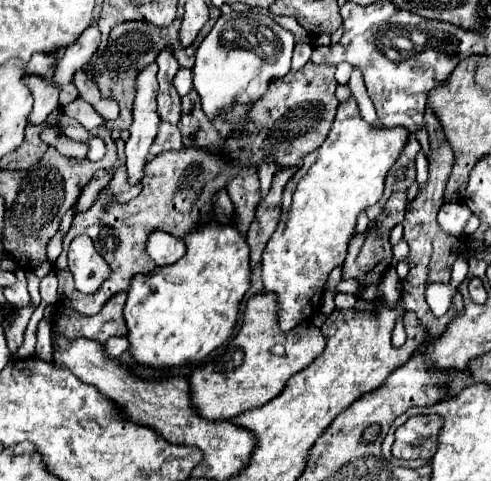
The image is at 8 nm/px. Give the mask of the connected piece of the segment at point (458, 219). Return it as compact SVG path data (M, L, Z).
M446 202L442 208L440 208L440 226L444 232L456 236L458 240L464 240L466 234L464 234L464 224L468 222L470 218L470 210L464 202Z

